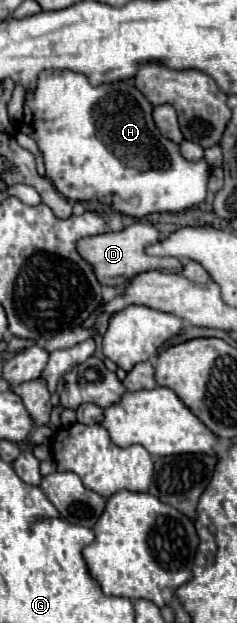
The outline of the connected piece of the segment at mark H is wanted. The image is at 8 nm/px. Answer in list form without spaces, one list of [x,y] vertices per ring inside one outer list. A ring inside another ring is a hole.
[[[43,70],[39,74],[39,80],[37,80],[37,86],[33,90],[29,90],[27,98],[25,98],[25,104],[23,104],[23,110],[31,114],[31,132],[29,136],[37,142],[41,154],[43,154],[43,162],[45,162],[45,170],[47,170],[47,178],[55,184],[55,188],[65,196],[69,198],[71,202],[89,202],[89,200],[99,200],[103,204],[109,204],[113,210],[121,212],[121,214],[127,214],[127,216],[133,216],[133,218],[145,218],[149,214],[155,214],[155,212],[183,212],[183,210],[189,210],[197,204],[201,204],[207,196],[207,182],[209,182],[209,164],[207,160],[199,160],[199,162],[191,162],[187,158],[183,158],[179,154],[179,144],[175,142],[169,142],[169,138],[165,138],[155,122],[153,122],[153,104],[133,86],[131,80],[121,80],[121,82],[111,82],[111,84],[99,84],[99,86],[93,86],[83,74],[79,72],[71,72],[71,70]],[[137,166],[149,166],[151,172],[145,172],[145,174],[127,174],[127,172],[133,172],[129,168],[137,168]],[[157,166],[167,166],[167,172],[161,172],[161,170],[155,170]],[[131,196],[137,196],[133,202],[129,202]]]

